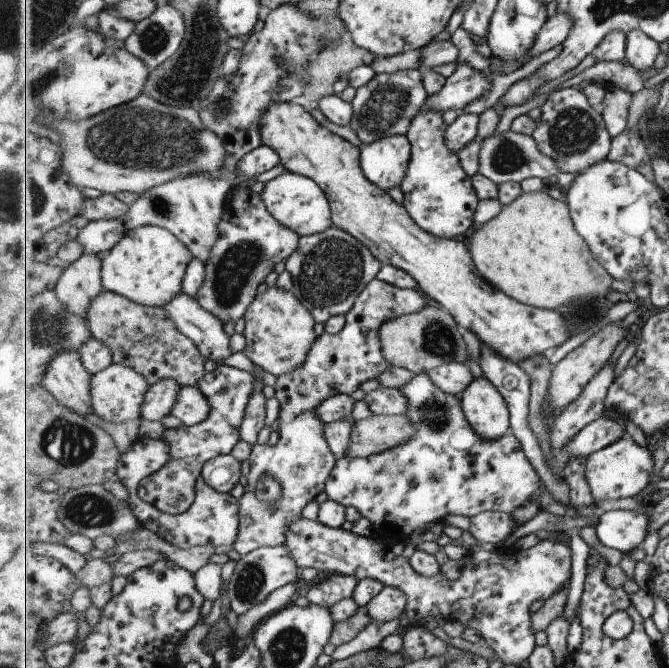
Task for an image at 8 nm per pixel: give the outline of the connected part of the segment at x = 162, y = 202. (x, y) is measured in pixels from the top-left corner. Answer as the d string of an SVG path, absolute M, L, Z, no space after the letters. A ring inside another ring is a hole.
M208 175L179 177L161 187L141 193L130 206L130 211L118 219L123 220L131 231L145 225L165 227L191 249L195 259L207 263L220 239L220 225L233 189L233 181L225 178L216 179Z

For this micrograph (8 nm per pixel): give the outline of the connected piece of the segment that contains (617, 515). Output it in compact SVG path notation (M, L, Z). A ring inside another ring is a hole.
M610 510L601 513L596 527L598 540L622 554L641 548L650 528L647 510Z

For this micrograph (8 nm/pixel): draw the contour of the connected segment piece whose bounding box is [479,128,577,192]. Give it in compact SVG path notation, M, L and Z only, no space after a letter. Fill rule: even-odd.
M512 128L505 132L495 131L491 136L484 138L483 146L479 153L479 173L494 180L498 185L504 182L523 182L531 176L547 180L549 176L557 178L557 186L563 192L567 192L577 175L564 173L556 165L556 161L540 152L536 140L532 135L515 132Z

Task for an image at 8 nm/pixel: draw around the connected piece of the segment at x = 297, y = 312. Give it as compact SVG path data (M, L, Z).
M275 286L267 288L253 301L244 317L246 327L243 335L247 343L242 352L255 365L259 365L277 378L303 367L307 355L319 338L315 334L317 321L292 290L283 291Z

